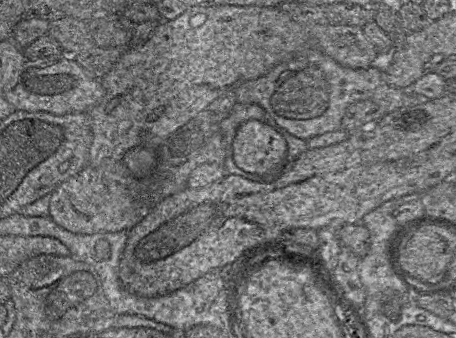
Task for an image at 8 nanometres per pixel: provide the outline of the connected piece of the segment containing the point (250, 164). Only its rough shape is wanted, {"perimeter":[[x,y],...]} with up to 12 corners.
{"perimeter":[[250,119],[236,131],[232,156],[243,171],[276,179],[287,142]]}

